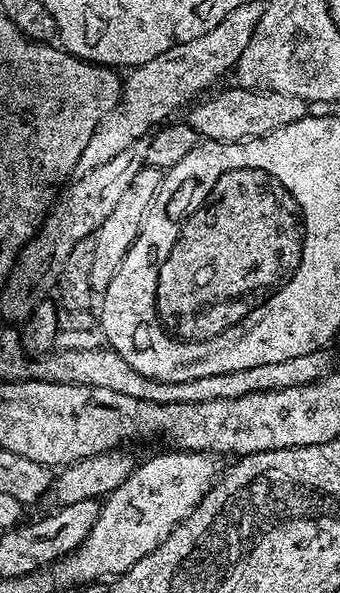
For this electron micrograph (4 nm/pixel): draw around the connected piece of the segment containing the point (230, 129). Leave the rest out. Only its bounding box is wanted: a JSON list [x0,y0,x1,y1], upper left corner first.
[185,88,308,141]

